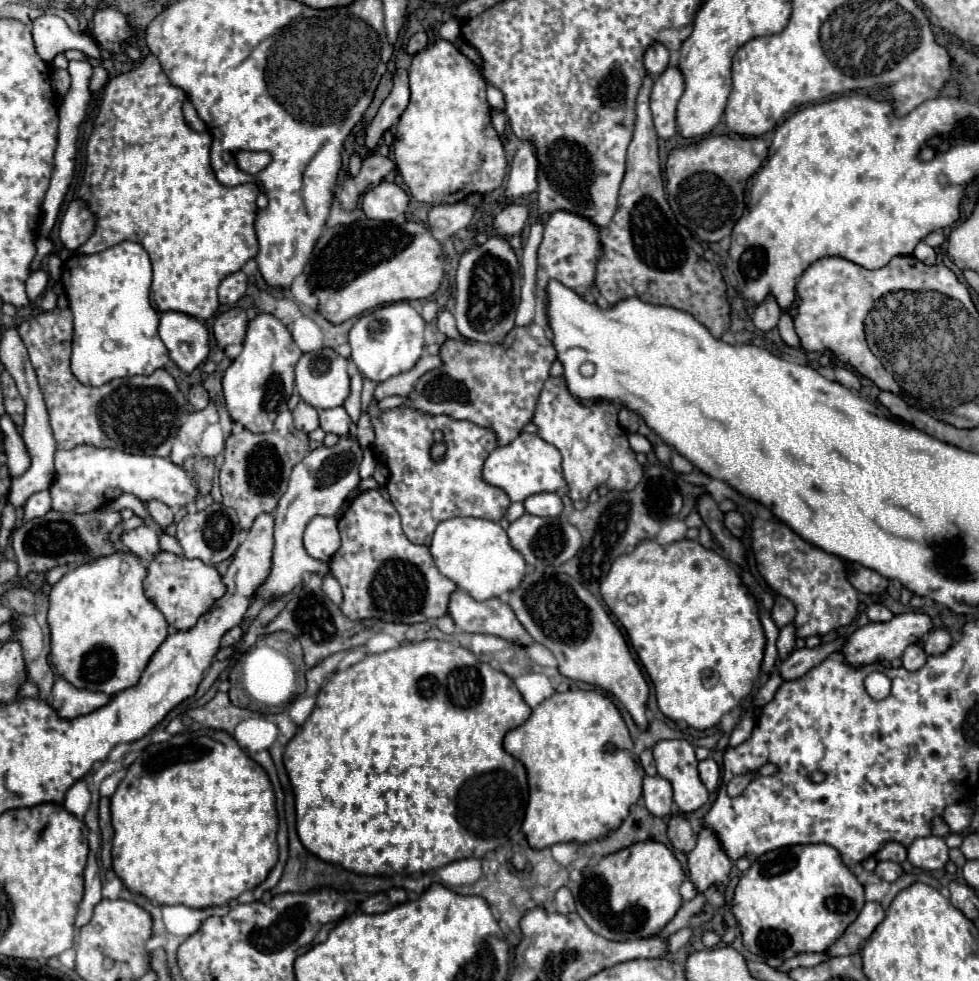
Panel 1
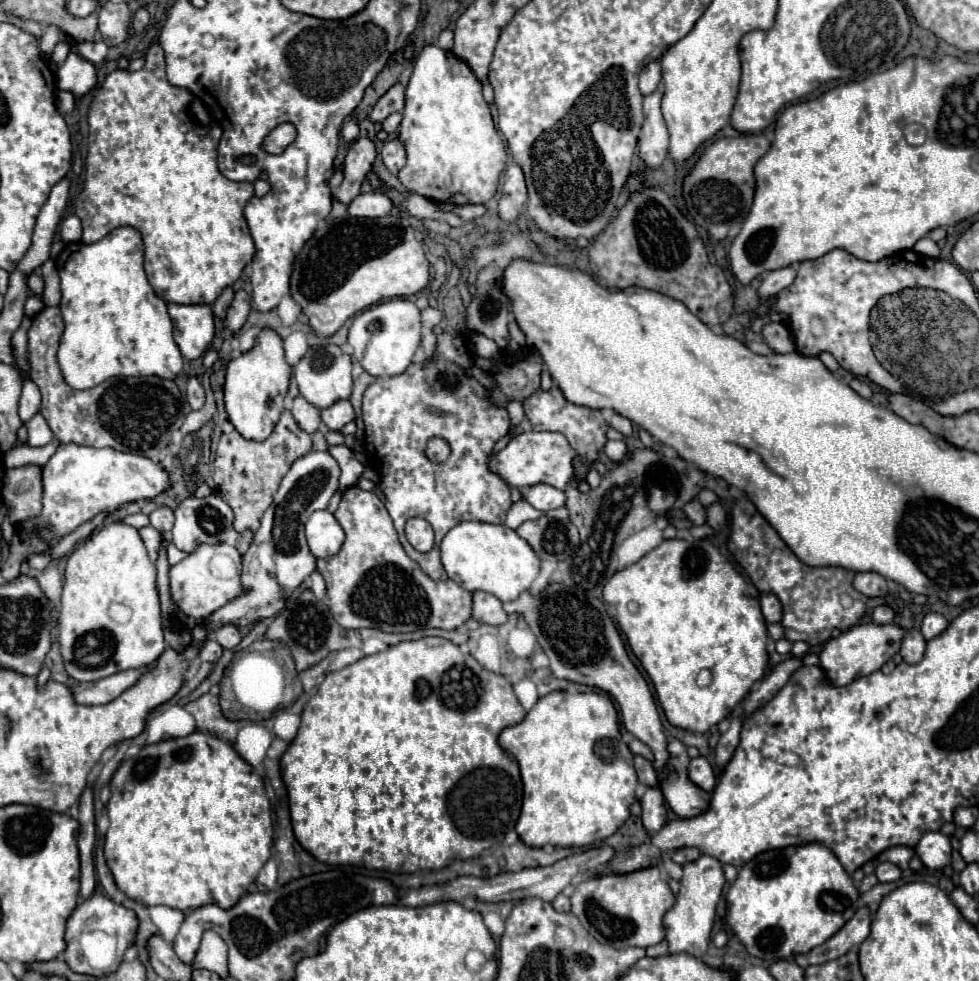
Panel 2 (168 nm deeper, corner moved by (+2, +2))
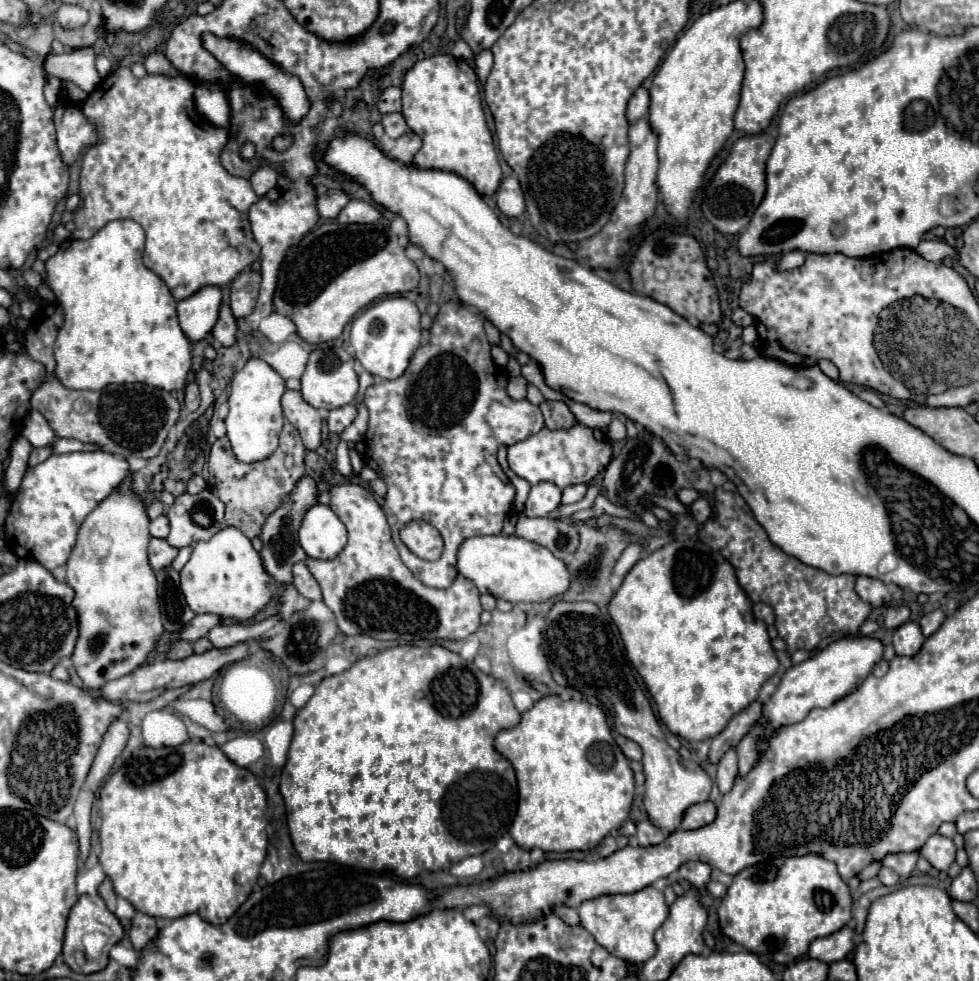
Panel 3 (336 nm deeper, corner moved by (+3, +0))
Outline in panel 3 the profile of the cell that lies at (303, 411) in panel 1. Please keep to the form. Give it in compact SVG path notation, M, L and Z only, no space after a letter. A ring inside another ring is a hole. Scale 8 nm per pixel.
M286 390L282 396L284 416L300 432L300 438L308 450L316 450L322 444L322 414L312 408L300 392Z

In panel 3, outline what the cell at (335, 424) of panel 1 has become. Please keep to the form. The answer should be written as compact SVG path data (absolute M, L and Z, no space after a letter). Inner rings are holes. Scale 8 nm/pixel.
M346 404L342 408L336 408L336 410L330 410L328 412L328 428L332 434L340 434L344 428L348 428L352 424L352 420L356 418L356 406L354 404Z

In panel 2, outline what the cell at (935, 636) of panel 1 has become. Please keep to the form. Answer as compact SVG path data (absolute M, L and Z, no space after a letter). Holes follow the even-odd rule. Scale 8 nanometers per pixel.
M929 612L929 614L923 618L921 634L925 636L925 640L931 640L931 638L935 638L937 634L941 634L941 632L945 630L947 624L949 624L949 622L947 622L941 614L937 614L937 612Z

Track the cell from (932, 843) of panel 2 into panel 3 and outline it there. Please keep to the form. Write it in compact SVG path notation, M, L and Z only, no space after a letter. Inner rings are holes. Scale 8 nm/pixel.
M932 834L924 848L920 848L920 856L924 856L936 870L946 870L956 856L956 846L950 838L944 838L940 834Z

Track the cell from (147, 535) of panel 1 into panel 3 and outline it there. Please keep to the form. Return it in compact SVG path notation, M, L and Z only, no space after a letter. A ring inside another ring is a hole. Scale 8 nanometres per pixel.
M150 538L148 556L150 556L150 564L156 572L170 566L172 560L176 558L176 554L178 554L178 550L172 548L164 538Z

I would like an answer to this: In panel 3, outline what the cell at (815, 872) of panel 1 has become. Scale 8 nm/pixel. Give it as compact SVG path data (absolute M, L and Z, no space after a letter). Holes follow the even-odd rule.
M820 854L808 856L780 856L770 862L750 866L734 876L732 886L718 906L718 918L722 932L740 944L744 950L758 954L762 960L772 960L776 964L788 964L796 958L806 956L808 944L814 938L830 936L832 932L844 928L852 920L852 896L848 884L840 878L836 864L824 860Z

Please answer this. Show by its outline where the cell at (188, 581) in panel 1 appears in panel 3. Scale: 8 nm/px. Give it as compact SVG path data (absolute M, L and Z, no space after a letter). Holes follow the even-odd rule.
M224 528L214 534L210 542L198 542L188 564L180 570L180 590L194 614L220 614L230 620L250 620L272 600L276 588L278 584L264 572L258 552L238 528Z

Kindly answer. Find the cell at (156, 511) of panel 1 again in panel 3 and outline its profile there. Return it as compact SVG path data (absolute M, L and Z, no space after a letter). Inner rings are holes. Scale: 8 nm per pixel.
M164 514L150 522L150 534L152 534L152 536L156 536L156 538L166 538L168 532L170 532L170 520L168 520Z

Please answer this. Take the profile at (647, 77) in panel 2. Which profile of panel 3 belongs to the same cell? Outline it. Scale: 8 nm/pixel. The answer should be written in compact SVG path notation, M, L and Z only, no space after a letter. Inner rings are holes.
M638 86L636 92L634 92L634 96L628 102L628 120L634 122L634 120L646 116L648 114L648 104L650 104L648 90L644 86Z

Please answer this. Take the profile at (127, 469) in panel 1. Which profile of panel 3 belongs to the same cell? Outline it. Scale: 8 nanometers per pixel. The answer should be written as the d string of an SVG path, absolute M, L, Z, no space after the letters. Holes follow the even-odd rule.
M104 450L70 452L60 456L52 454L48 460L24 474L22 486L4 524L6 546L18 558L36 560L48 570L66 564L84 516L88 516L104 496L116 492L128 474L128 460L116 458Z

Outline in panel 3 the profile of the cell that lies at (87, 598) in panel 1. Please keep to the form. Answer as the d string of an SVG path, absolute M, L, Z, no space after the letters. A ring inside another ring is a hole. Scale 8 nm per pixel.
M116 490L106 500L102 500L100 506L84 520L78 532L76 546L72 548L72 554L66 562L68 566L66 584L74 590L72 606L76 608L80 624L80 636L72 652L72 664L78 676L82 678L86 690L96 692L108 680L126 676L136 666L152 660L152 652L156 652L156 636L164 632L160 622L158 594L156 594L156 574L150 568L146 554L150 540L148 524L150 520L146 516L140 498L130 490L126 492Z

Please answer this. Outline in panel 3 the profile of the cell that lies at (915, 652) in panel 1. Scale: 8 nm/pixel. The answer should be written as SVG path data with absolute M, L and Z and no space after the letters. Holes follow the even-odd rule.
M906 622L894 632L894 648L900 656L914 656L924 644L924 636L916 622Z

